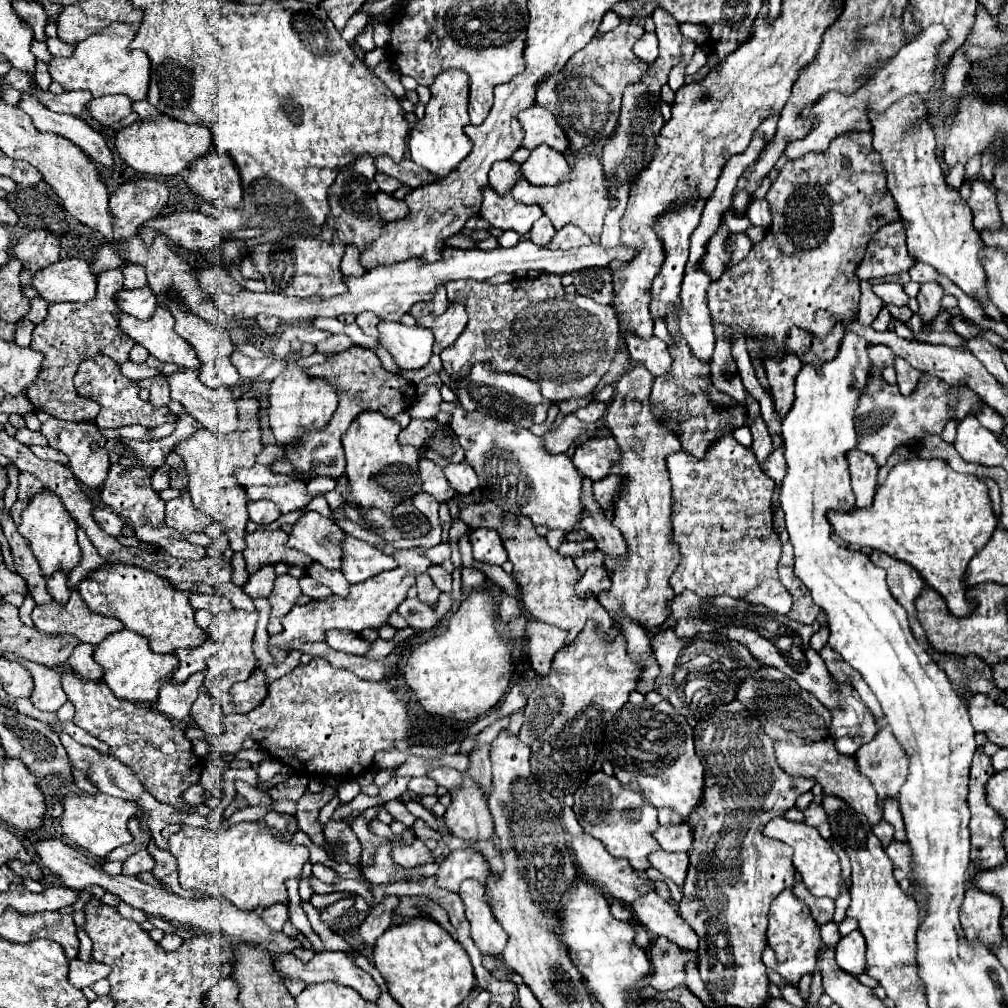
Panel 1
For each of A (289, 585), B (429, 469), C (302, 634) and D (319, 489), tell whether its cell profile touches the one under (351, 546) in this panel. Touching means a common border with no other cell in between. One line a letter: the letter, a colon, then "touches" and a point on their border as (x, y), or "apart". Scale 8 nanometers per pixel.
A: apart
B: apart
C: touches (380, 572)
D: apart

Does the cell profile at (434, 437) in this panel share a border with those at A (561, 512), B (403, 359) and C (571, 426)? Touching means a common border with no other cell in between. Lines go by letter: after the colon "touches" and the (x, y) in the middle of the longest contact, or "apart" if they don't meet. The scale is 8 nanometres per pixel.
A: touches (458, 442)
B: apart
C: apart

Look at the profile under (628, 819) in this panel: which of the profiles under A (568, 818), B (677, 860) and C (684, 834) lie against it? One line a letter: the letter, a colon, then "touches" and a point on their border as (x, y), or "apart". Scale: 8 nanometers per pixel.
A: touches (578, 820)
B: touches (650, 854)
C: touches (654, 837)

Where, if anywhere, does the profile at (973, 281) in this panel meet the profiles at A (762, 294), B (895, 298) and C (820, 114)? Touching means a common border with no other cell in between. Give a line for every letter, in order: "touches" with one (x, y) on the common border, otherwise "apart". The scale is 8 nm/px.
A: touches (885, 175)
B: apart
C: touches (889, 107)

